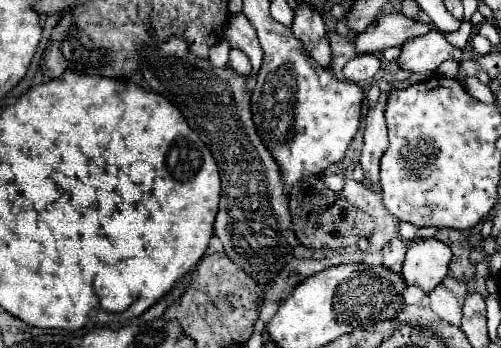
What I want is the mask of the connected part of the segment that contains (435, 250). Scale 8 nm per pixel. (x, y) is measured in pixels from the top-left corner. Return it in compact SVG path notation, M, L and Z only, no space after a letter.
M440 240L410 242L402 268L404 282L418 286L424 292L432 292L446 278L450 260L452 250Z

